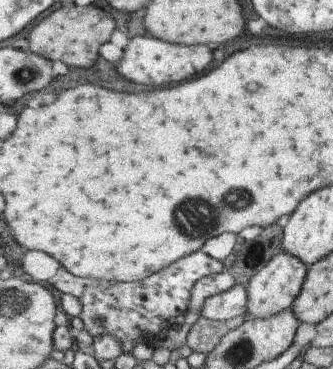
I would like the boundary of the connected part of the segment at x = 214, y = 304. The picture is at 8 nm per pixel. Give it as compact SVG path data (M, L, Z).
M238 285L219 295L209 298L201 316L213 321L227 321L244 316L249 303L247 286Z

